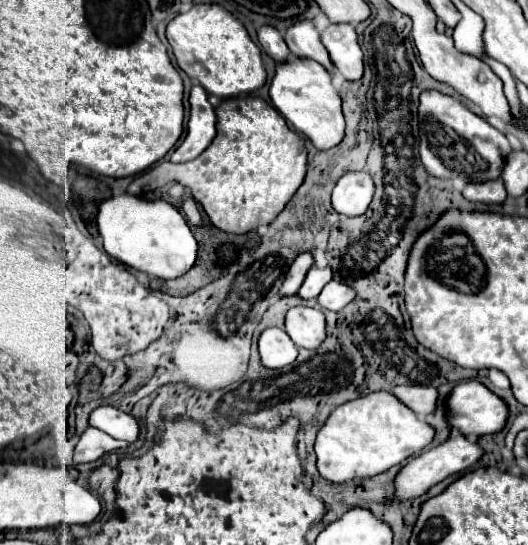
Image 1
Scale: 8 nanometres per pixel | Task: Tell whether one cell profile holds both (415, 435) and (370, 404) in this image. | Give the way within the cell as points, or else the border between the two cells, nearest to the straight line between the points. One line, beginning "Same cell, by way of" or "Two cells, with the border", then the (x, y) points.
Same cell, by way of (406, 426)

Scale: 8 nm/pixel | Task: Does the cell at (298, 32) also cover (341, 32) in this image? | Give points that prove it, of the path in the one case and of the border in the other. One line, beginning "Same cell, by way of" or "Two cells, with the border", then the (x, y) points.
Two cells, with the border (321, 29), (321, 43), (329, 52), (332, 68)

